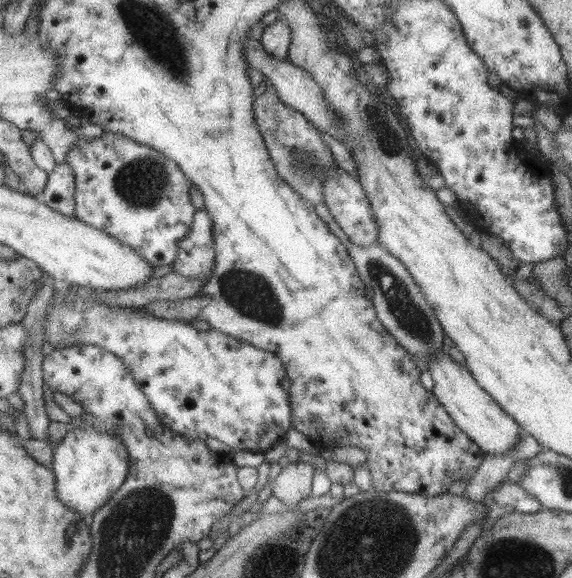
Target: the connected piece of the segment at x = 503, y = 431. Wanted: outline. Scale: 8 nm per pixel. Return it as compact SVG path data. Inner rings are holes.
M437 351L437 353L431 353L427 361L427 372L434 381L431 389L433 396L451 416L453 423L471 438L484 455L497 457L513 451L515 443L519 441L519 433L523 431L519 424L477 385L465 365L453 361L444 351Z

